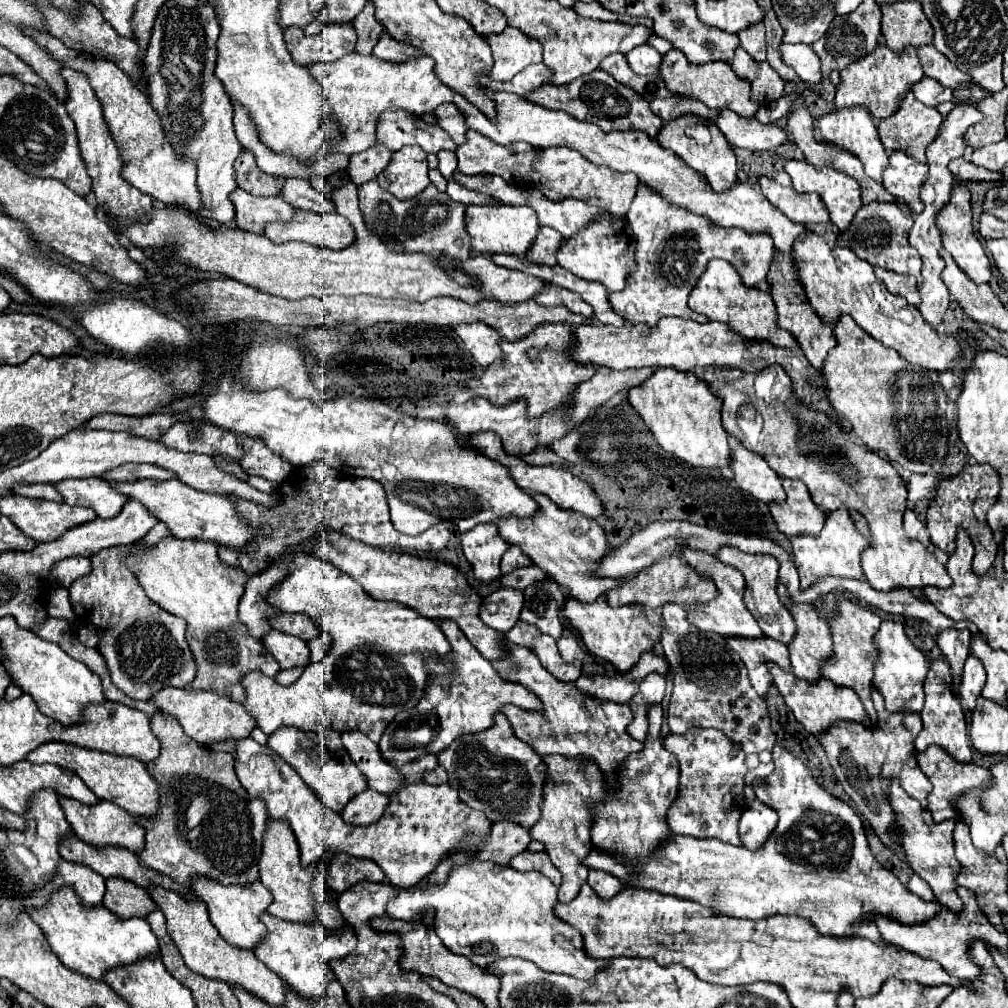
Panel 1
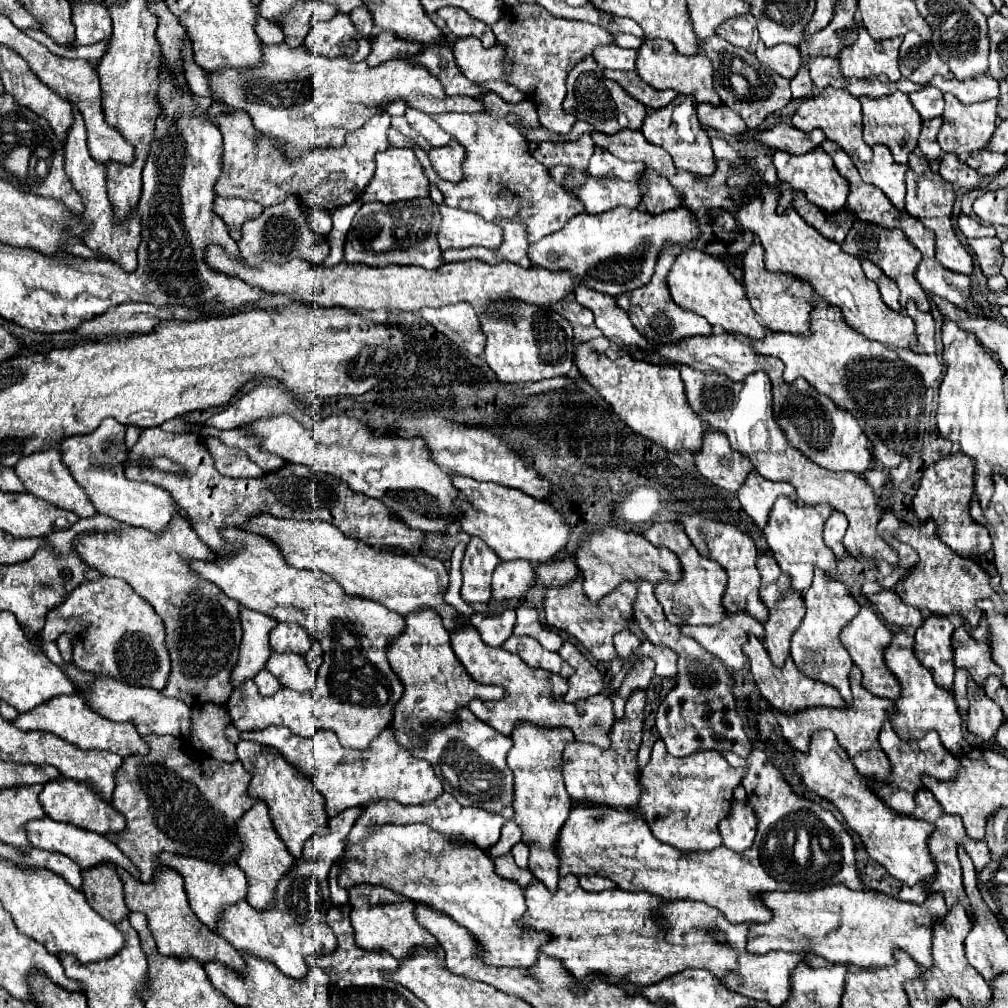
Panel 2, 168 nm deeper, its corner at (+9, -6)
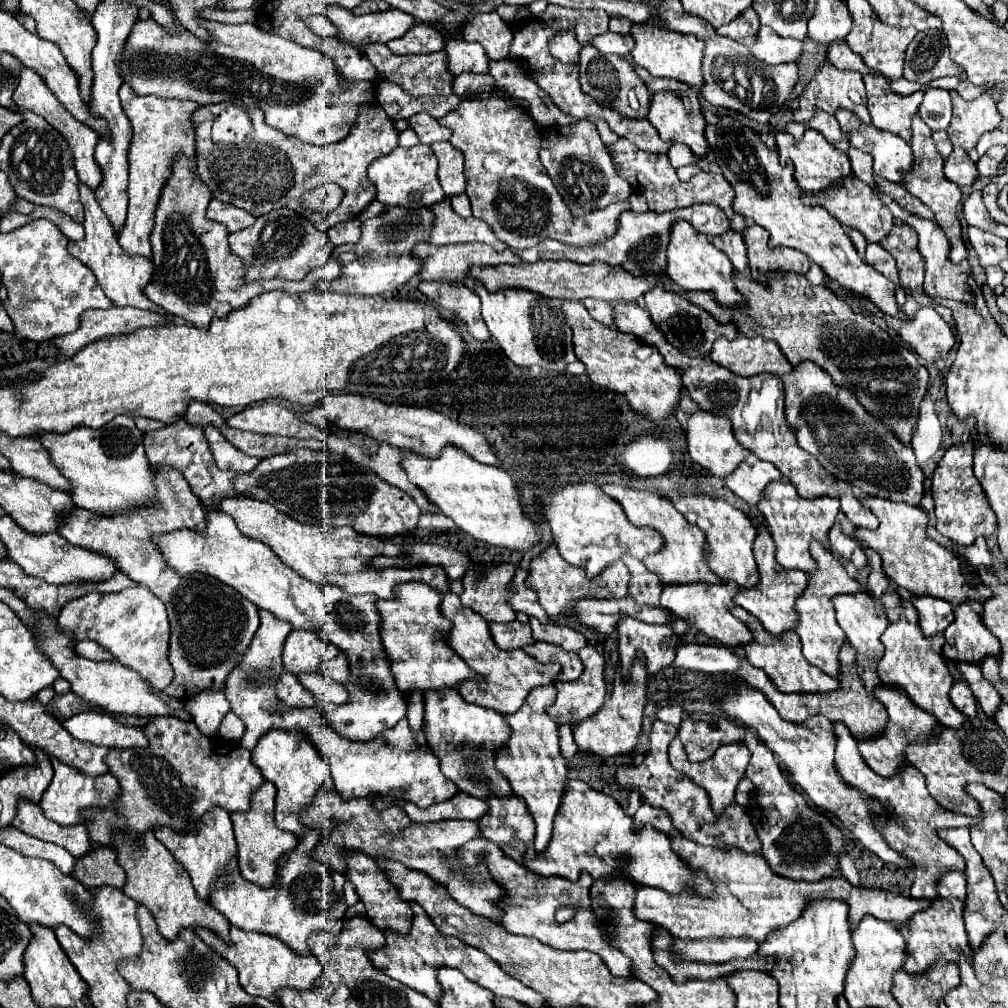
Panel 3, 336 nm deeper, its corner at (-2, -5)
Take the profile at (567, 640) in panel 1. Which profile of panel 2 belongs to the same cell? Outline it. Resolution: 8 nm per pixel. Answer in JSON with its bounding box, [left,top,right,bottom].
[559,642,605,702]

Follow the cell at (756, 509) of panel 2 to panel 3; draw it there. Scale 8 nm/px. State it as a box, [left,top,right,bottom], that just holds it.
[724,453,784,505]

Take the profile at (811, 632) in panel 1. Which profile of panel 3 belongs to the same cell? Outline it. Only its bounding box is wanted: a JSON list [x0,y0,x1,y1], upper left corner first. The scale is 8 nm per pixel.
[734,523,808,633]

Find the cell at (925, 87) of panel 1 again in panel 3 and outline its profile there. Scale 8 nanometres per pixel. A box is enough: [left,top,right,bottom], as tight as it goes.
[918,89,952,131]

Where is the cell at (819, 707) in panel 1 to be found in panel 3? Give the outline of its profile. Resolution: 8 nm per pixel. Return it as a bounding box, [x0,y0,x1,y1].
[730,605,838,693]

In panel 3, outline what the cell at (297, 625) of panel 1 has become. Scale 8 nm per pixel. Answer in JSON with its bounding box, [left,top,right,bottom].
[284,631,322,673]

